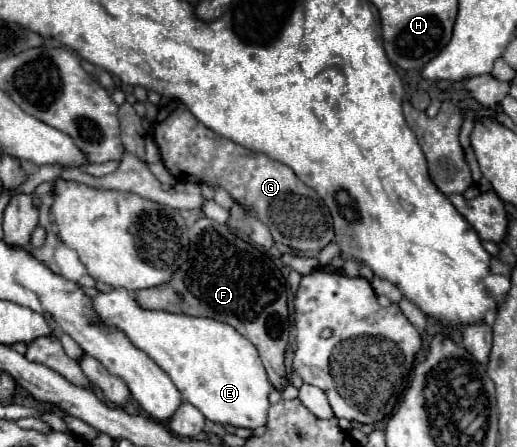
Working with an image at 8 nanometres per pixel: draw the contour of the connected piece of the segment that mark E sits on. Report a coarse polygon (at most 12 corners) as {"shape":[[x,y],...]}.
{"shape":[[140,309],[92,311],[160,365],[208,421],[266,425],[256,347],[210,317]]}

